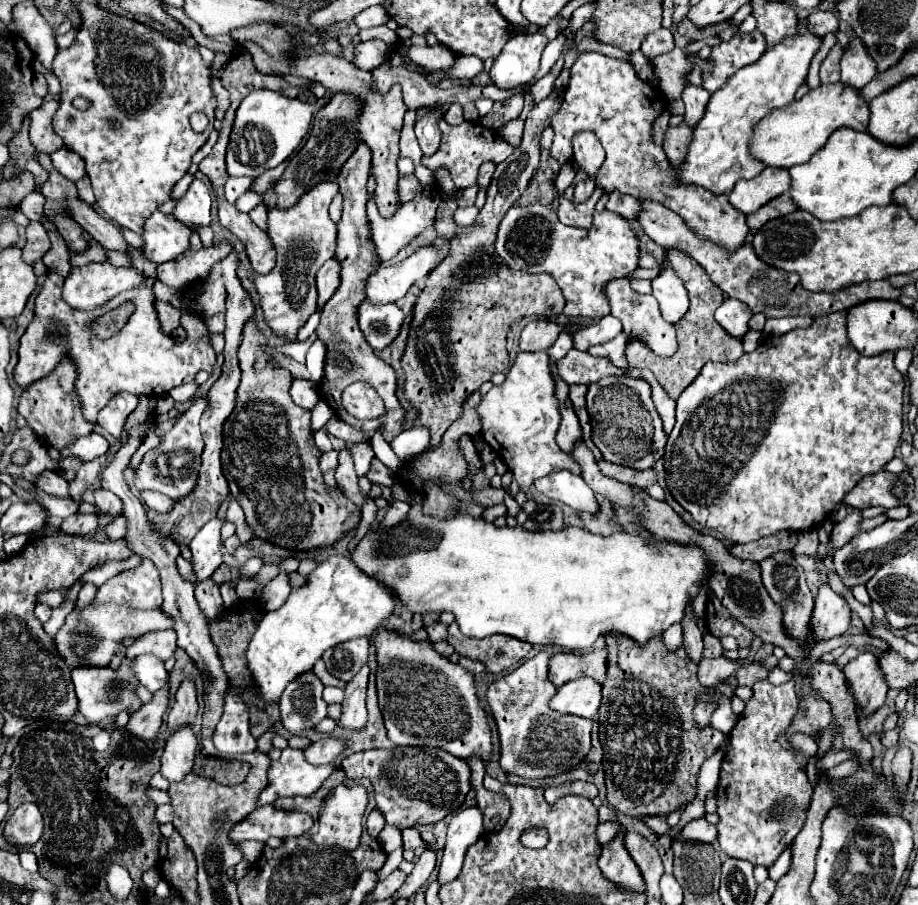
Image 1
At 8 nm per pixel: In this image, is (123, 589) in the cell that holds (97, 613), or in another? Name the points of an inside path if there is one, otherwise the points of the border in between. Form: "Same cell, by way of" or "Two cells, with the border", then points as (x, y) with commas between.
Two cells, with the border (95, 601), (97, 601), (97, 603), (106, 603), (123, 606), (124, 608), (129, 608), (137, 611), (152, 611), (161, 609)

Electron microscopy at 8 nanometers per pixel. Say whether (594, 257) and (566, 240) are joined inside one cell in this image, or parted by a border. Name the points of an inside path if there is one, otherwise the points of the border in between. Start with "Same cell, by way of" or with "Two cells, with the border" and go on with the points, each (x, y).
Same cell, by way of (575, 261)

